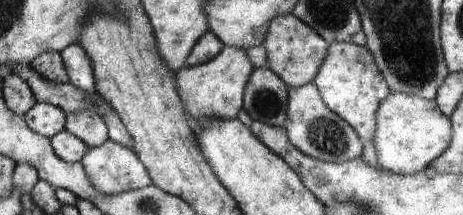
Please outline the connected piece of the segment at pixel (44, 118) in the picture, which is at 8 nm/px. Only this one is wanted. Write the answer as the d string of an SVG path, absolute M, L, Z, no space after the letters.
M38 102L26 115L27 123L36 132L51 139L67 130L68 113L58 105Z

